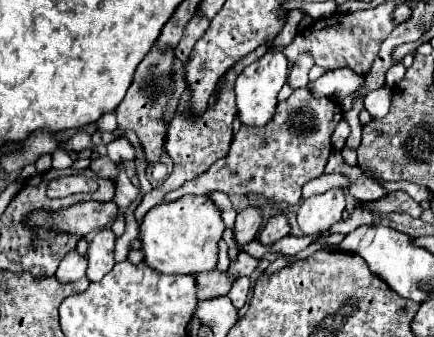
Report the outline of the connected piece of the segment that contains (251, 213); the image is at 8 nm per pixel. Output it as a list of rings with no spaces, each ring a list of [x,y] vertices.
[[[249,206],[243,212],[239,212],[237,214],[237,222],[235,222],[237,246],[243,246],[243,244],[255,240],[255,234],[261,228],[261,222],[263,222],[261,210],[255,208],[255,206]]]

